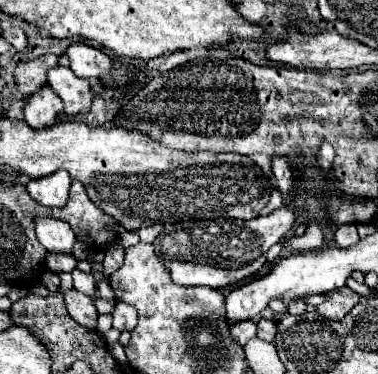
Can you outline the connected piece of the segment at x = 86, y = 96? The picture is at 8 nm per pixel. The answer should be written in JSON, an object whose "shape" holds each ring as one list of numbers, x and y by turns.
{"shape":[[58,66,48,72,48,86,60,96,64,102,64,110,70,116,90,112,94,94,88,80,78,78,70,68]]}

